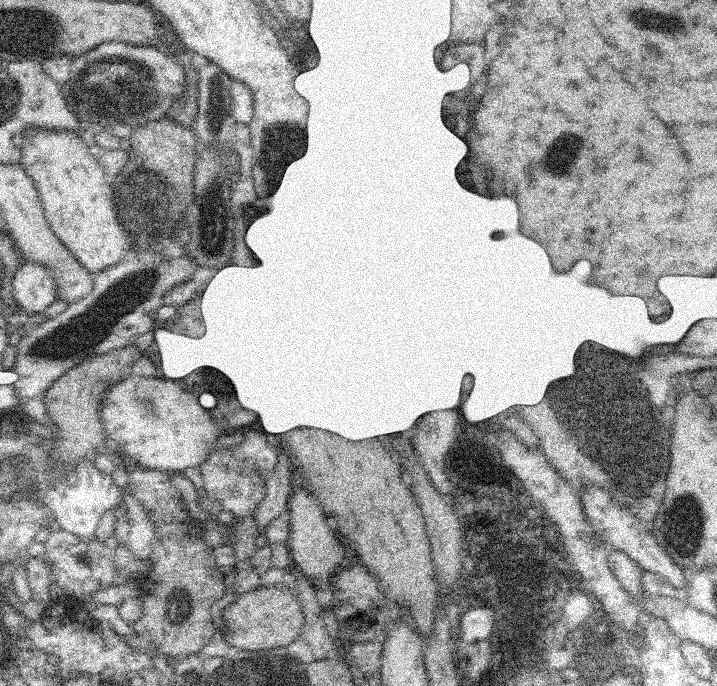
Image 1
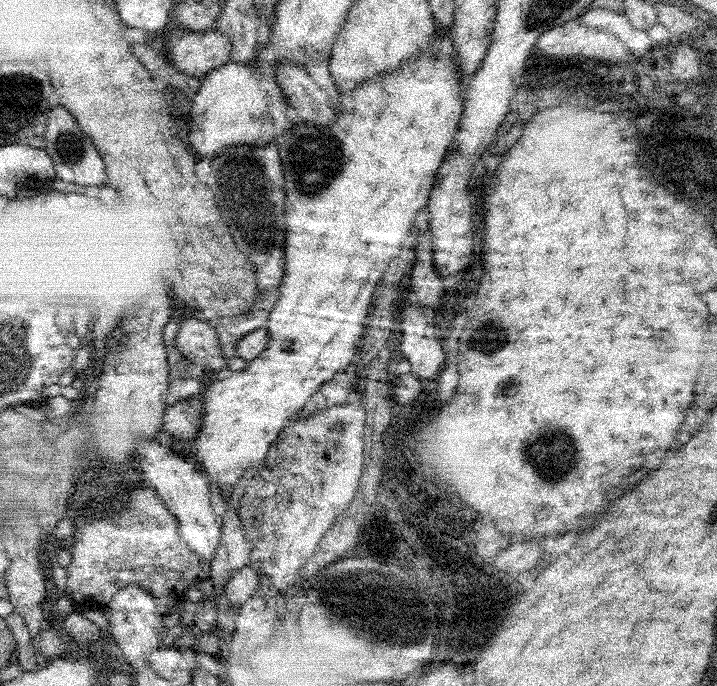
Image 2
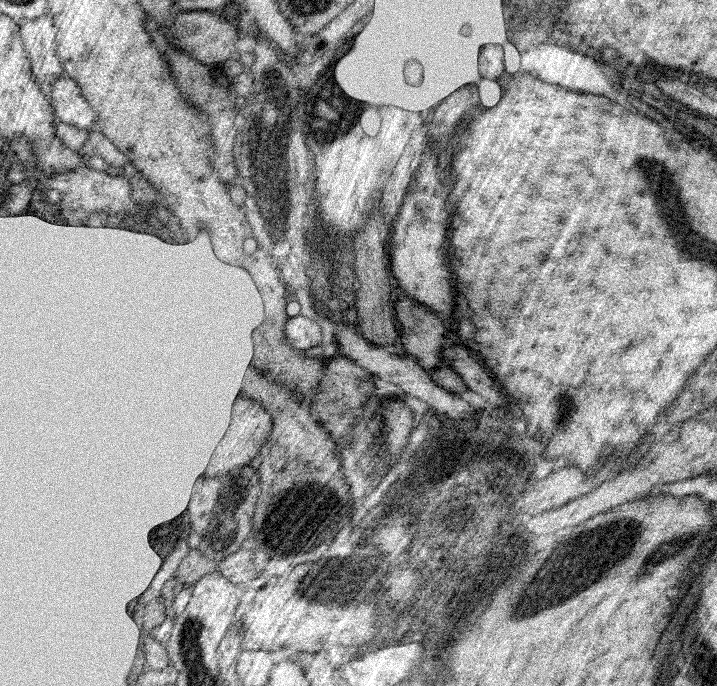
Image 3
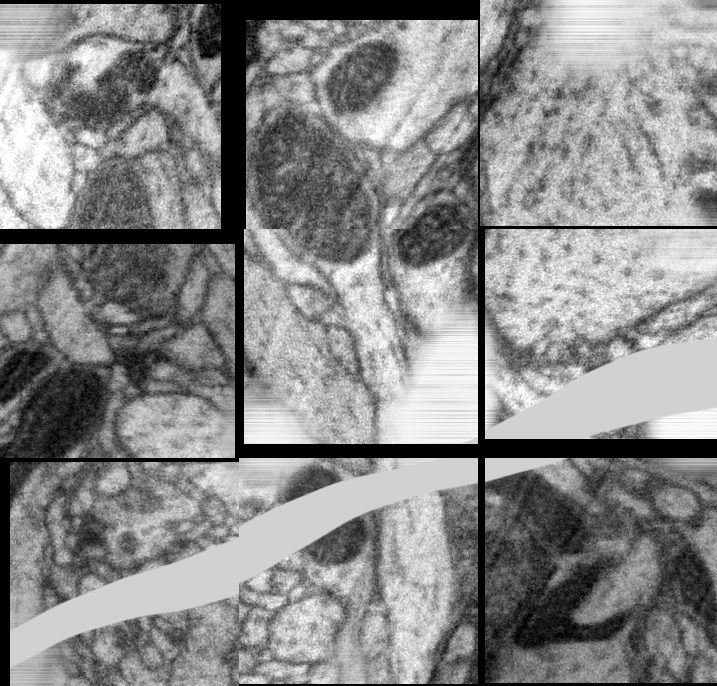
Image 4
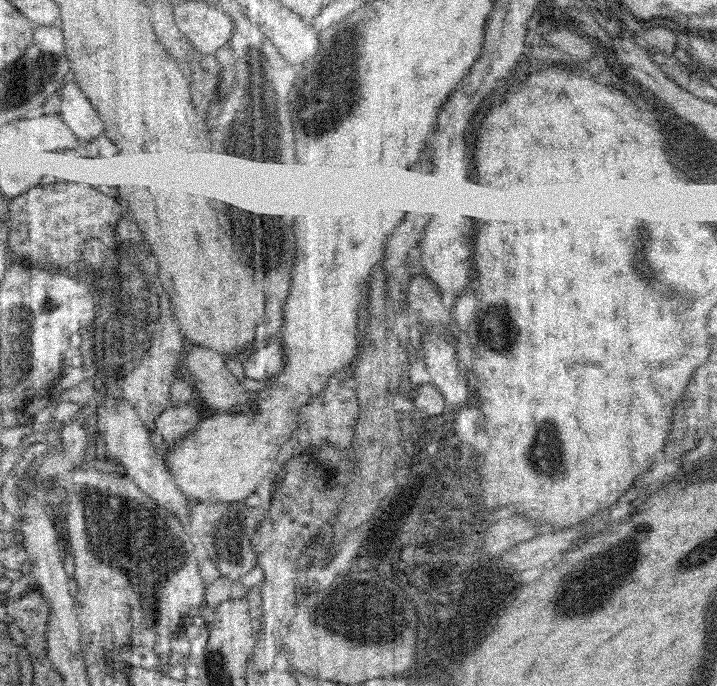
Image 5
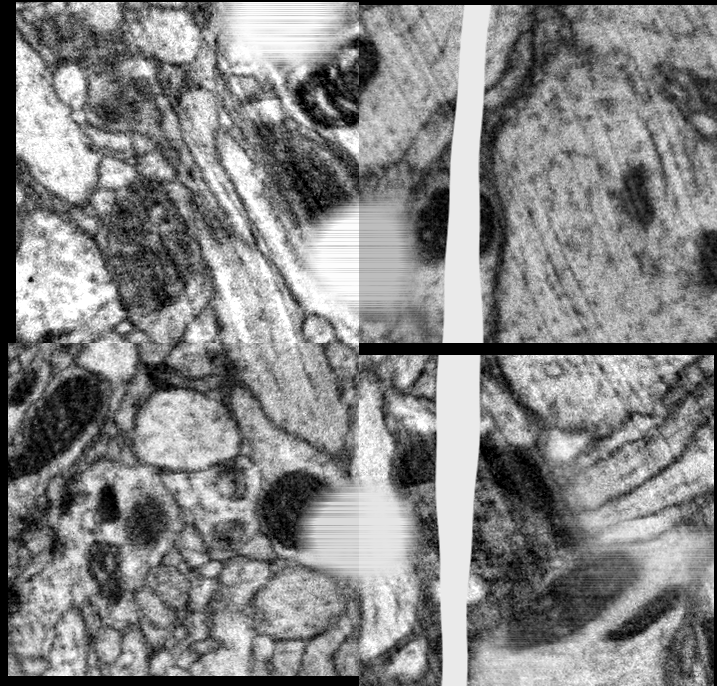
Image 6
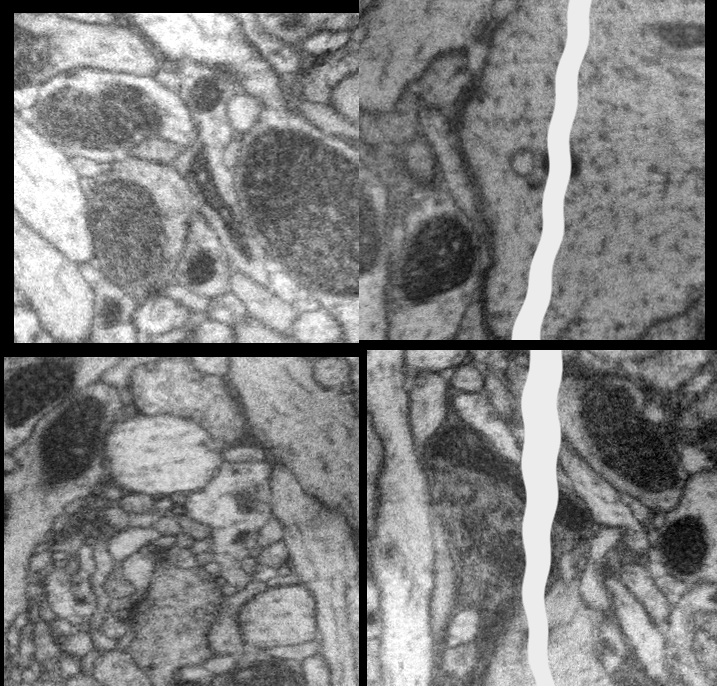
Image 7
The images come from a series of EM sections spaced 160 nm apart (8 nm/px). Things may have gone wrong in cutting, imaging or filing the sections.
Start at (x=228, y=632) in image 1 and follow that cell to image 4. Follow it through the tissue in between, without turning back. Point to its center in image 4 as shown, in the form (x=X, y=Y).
(x=305, y=631)

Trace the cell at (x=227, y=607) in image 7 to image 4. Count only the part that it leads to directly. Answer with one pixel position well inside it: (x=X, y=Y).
(x=240, y=663)

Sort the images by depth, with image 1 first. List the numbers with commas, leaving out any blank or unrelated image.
1, 7, 4, 6, 3, 5, 2

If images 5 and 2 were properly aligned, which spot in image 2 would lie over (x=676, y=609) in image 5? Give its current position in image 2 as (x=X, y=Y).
(x=678, y=591)

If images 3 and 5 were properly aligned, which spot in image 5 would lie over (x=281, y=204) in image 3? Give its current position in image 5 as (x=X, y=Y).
(x=267, y=227)

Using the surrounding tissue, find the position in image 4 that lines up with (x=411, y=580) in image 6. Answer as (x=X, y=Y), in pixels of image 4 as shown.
(x=445, y=577)

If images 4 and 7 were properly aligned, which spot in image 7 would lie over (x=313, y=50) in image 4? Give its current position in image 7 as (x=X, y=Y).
(x=303, y=74)

